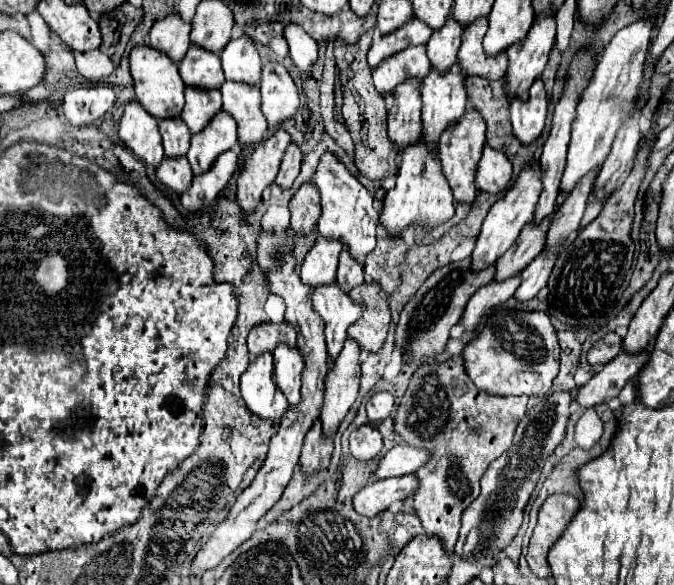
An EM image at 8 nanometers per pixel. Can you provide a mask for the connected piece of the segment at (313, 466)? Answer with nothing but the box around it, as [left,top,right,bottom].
[300,420,334,474]

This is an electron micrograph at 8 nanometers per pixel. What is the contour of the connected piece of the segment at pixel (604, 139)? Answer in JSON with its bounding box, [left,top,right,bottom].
[560,16,656,192]

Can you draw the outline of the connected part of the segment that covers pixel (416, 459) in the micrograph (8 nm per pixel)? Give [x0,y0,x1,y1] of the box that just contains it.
[374,444,430,480]

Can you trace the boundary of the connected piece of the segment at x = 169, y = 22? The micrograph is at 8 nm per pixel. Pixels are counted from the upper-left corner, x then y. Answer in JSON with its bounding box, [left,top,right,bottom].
[150,12,190,62]

